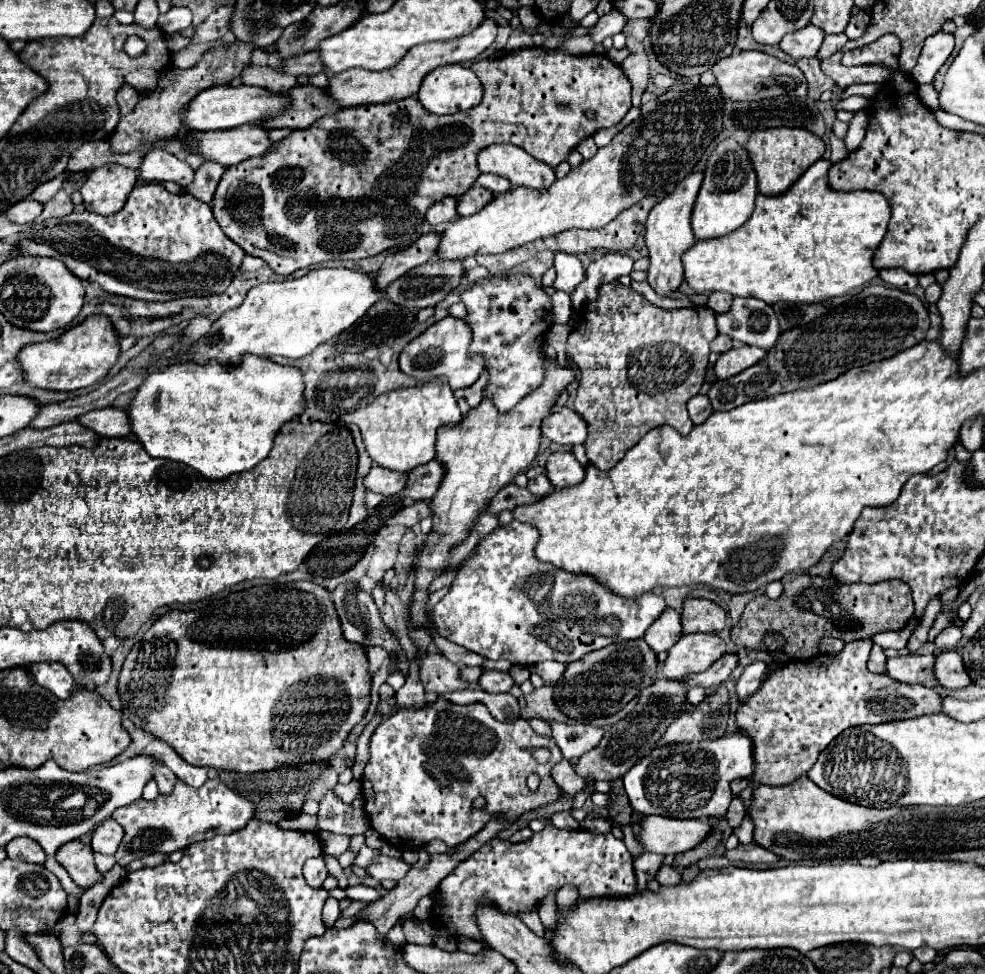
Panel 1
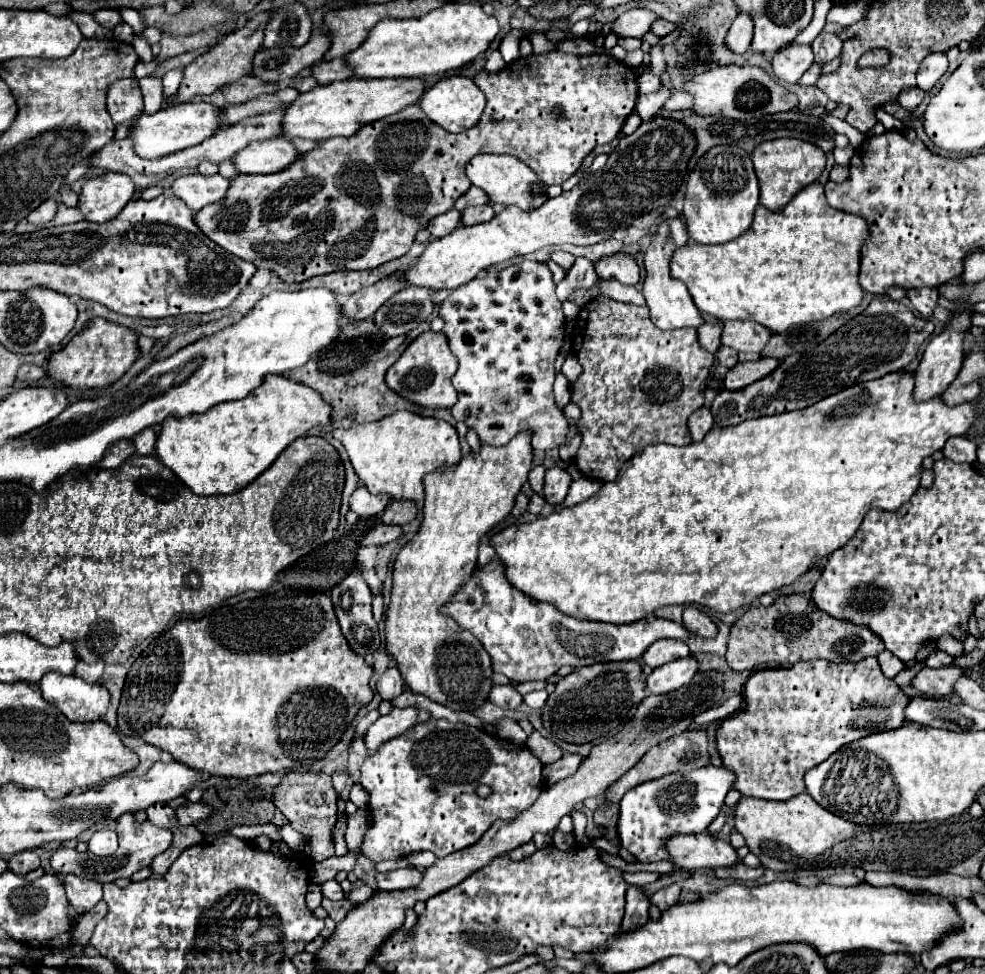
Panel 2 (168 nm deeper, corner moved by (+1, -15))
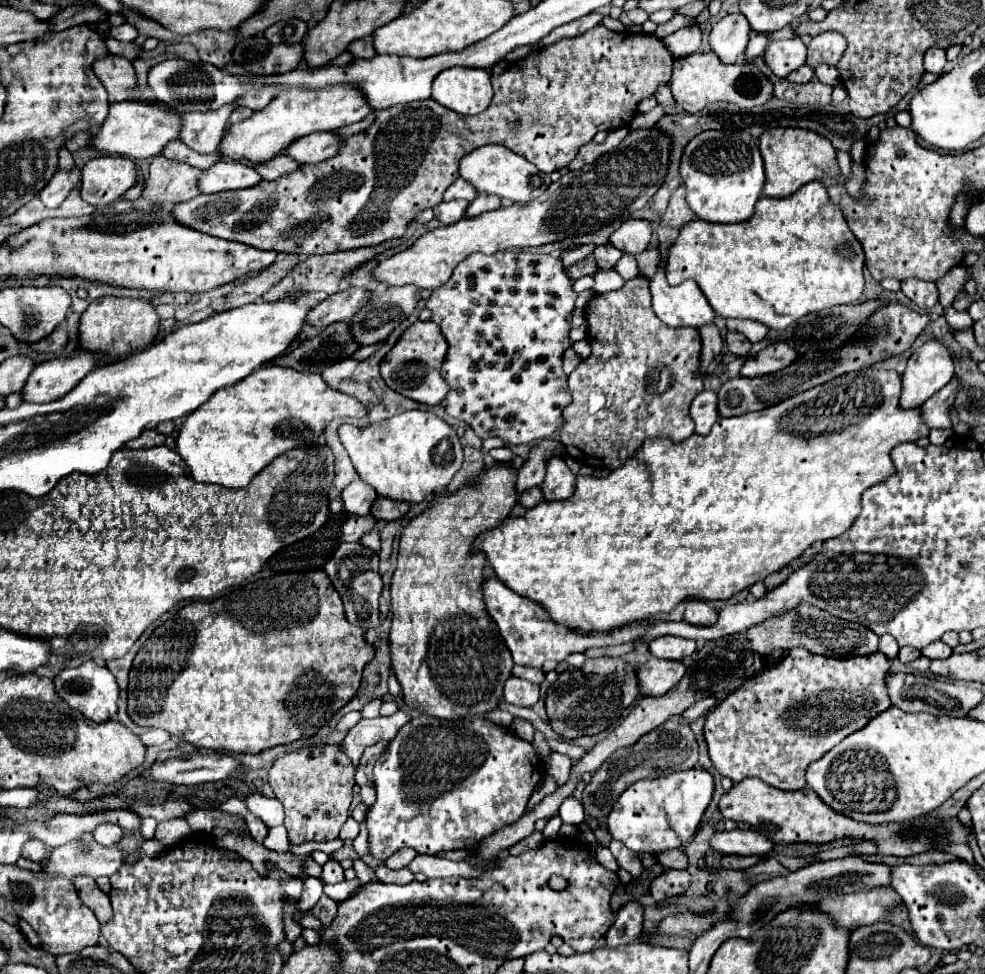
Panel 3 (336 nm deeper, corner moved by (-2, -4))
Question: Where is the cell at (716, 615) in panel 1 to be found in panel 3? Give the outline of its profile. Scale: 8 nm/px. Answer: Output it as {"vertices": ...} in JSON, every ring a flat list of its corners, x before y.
{"vertices":[[690,600,686,604,684,620,690,624,700,624,700,626,712,626,718,620,718,612,708,606,704,600]]}

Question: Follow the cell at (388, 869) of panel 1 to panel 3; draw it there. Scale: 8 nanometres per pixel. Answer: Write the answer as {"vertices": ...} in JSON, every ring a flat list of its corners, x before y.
{"vertices":[[416,856,408,864,412,874,424,874,426,878,446,878,446,876,480,876,482,870,474,868,470,862,452,862,438,856]]}

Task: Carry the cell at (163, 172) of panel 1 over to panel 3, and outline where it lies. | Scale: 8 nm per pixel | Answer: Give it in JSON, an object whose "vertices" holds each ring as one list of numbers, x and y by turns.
{"vertices":[[216,162,204,170,198,178,198,190,202,194,214,194,222,190,250,188,260,182,260,176,254,168,248,168,240,162]]}

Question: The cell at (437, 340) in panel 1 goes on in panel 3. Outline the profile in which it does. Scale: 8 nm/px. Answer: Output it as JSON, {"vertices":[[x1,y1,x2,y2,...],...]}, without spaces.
{"vertices":[[414,322,396,342,396,346,384,356,380,364,380,374,384,382,398,394,412,398,422,404,440,404,450,390,442,376,442,360,448,352,448,344,436,322]]}

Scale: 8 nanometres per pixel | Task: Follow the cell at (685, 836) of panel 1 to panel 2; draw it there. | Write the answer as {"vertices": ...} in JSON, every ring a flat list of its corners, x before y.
{"vertices":[[709,833,695,835,677,835,667,841,667,851,677,869,715,869,715,867,731,867,741,859,737,849,731,843,721,841]]}

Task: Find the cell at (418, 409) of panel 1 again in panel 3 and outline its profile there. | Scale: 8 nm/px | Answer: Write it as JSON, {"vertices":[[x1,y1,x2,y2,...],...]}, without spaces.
{"vertices":[[406,410,392,418,386,418,382,422,376,422,376,424,364,426,364,428,358,428,354,424,342,424,338,428,338,436,340,436,344,448,348,450,358,476,366,484,376,488,376,492,380,496,400,500,400,502,418,504,418,502,424,502,430,494,442,492,462,466,462,444,460,444,458,434,446,420,438,418,434,412]]}

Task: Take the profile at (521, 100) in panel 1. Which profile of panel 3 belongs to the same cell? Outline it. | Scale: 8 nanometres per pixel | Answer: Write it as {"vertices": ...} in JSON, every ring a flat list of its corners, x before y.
{"vertices":[[598,24,580,36,558,40,552,46,512,62,498,76,492,74,494,98,482,114,462,116,440,106,432,98,412,104,396,104,378,110,372,126,346,138,334,158,320,164,302,164,298,170,272,182,262,180,262,184,256,184,254,188,208,196,200,194,188,202,176,204,174,216,178,222,210,236,236,240,262,250,274,248,274,252,296,256,356,250,402,238,418,212,442,202,448,186,460,176,458,164,462,156,470,150,484,146,486,142,504,142,506,148,528,158,546,174,566,168,576,158,578,148,588,144,596,132,610,132,632,122,638,112,638,102,654,94,658,84,670,82,672,60,674,58,666,46,648,34,616,34]]}

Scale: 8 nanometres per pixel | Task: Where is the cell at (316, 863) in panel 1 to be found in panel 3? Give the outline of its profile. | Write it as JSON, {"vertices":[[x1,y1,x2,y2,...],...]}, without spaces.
{"vertices":[[306,878,304,880,304,892,302,892,302,898,300,898,300,910,310,910,322,896,322,888,324,884,318,880,318,878]]}

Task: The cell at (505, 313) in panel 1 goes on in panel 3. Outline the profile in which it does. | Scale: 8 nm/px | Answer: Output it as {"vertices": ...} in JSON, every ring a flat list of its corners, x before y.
{"vertices":[[506,250,498,252,492,256,486,254,474,254,468,256,462,264,456,266,452,278,442,286,432,292,432,296,426,300,426,308,432,310,432,320,442,328,446,342,448,342,448,354,442,364,442,376,450,384,450,392,444,400,444,408,450,416,464,420,480,438,488,436,498,436,506,444,522,444,522,442,542,442,548,436,552,436,560,426,562,426,562,410,566,404,570,404,570,392,568,392,568,378,562,372,562,354,564,350,570,348,570,324,566,316,574,310,576,302,576,292,572,290,572,282,566,276,562,268,562,260,556,254,530,254,524,250]]}

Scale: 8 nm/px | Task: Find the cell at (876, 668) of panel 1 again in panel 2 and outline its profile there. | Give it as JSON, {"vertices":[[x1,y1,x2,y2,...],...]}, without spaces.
{"vertices":[[915,663,911,669,903,669,903,671,895,677,895,683,897,683,899,687,903,687,903,685,911,685,911,681,913,681,913,677,917,675,919,669,921,669,919,663]]}

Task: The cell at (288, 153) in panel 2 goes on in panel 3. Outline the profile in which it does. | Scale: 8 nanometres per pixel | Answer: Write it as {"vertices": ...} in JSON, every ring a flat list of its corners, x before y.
{"vertices":[[314,132,310,136,302,136,302,140,296,140,286,148,286,156,296,160,298,164,318,164,328,160,330,156,338,154,340,138,334,132]]}

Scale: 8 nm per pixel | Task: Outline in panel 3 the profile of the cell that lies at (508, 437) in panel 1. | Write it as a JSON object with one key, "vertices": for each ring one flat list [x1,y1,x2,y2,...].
{"vertices":[[494,462,494,464,488,464,484,468,482,474,478,474,474,478,474,482,466,482,462,484,454,494,448,494,448,496,436,496,434,502,428,506,426,512,422,512,420,516,412,518,410,524,404,528,402,536,400,536,400,548,398,548,398,568,392,576,392,586,390,586,390,592,392,592,392,612,394,612,394,618,392,618,392,628,390,628,390,636,388,636,388,642,390,642,390,654,392,654,392,670,402,686,402,694,404,694,404,702,416,710,420,710,422,714,428,714,428,716,436,716,436,718,464,718,464,716,470,716,470,714,484,714,484,712,490,712,498,706,500,698,502,698,502,686,504,686,504,680,510,676,510,670,514,666,512,662,512,656,494,624,494,620,488,616,486,608,484,608,484,600,482,600,482,566,484,566,484,554,472,554,474,552,474,538,484,532,484,530,490,530,494,526,498,526,508,514,510,510,514,508,514,504,518,502,518,496,516,496,516,472,512,470,512,462]]}

